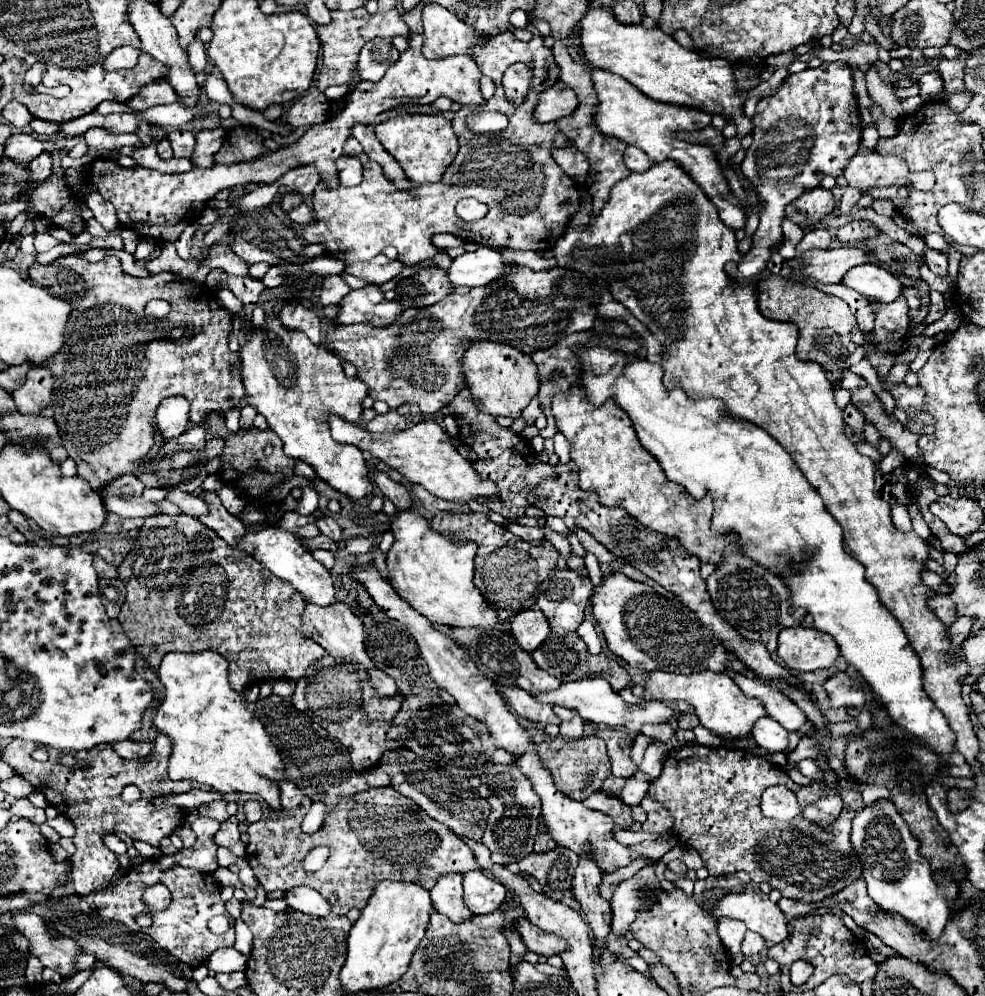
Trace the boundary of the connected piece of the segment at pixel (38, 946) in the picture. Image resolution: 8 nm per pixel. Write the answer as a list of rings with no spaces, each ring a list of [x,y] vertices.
[[[19,911],[11,915],[15,929],[29,941],[29,951],[41,959],[45,967],[57,969],[63,977],[71,977],[73,959],[79,955],[79,945],[69,937],[55,937],[43,919],[29,911]]]

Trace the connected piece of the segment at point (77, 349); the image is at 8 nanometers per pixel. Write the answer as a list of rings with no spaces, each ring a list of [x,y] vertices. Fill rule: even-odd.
[[[77,255],[59,257],[51,265],[33,263],[29,267],[29,277],[49,293],[61,295],[73,309],[65,329],[65,345],[61,347],[61,353],[47,361],[55,379],[51,407],[63,445],[77,463],[77,475],[95,491],[119,475],[135,473],[141,461],[149,461],[157,455],[163,437],[159,437],[155,429],[155,409],[165,397],[183,395],[191,403],[189,419],[193,423],[201,423],[209,411],[225,415],[243,399],[245,389],[237,371],[239,356],[227,347],[231,313],[215,299],[215,291],[209,287],[181,283],[181,277],[173,271],[133,277],[121,269],[117,257],[109,255],[99,263],[83,261]],[[151,299],[165,299],[171,303],[167,319],[145,319],[143,307]]]

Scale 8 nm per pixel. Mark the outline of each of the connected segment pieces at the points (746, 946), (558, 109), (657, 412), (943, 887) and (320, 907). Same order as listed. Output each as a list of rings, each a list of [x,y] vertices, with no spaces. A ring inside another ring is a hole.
[[[747,931],[747,933],[745,933],[745,939],[743,939],[743,947],[741,947],[743,955],[745,955],[745,957],[751,957],[751,955],[761,953],[763,949],[765,949],[763,937],[759,937],[759,935],[753,933],[753,931]]]
[[[559,81],[551,89],[541,91],[533,115],[535,115],[535,121],[549,123],[549,121],[557,121],[565,115],[571,115],[575,107],[577,107],[575,93],[565,83]]]
[[[593,347],[581,353],[581,365],[581,381],[585,381],[583,387],[589,401],[593,405],[603,405],[609,397],[613,397],[631,417],[641,445],[653,453],[671,481],[681,483],[697,499],[703,497],[705,491],[713,495],[715,509],[711,531],[737,533],[741,553],[785,581],[793,607],[805,609],[813,617],[813,627],[829,633],[837,641],[843,659],[865,679],[893,725],[919,739],[927,749],[937,753],[939,763],[945,765],[955,749],[955,735],[951,733],[943,713],[933,705],[931,697],[923,689],[923,669],[919,657],[909,645],[899,621],[895,621],[895,617],[889,615],[889,609],[881,605],[877,589],[865,579],[865,567],[843,549],[843,533],[839,523],[825,509],[819,493],[813,491],[791,455],[769,433],[761,431],[761,427],[751,425],[749,421],[733,421],[731,417],[725,417],[721,413],[723,403],[719,399],[695,401],[687,397],[683,389],[667,391],[661,383],[663,369],[659,363]]]
[[[879,799],[857,811],[853,817],[851,841],[853,851],[861,861],[869,897],[881,909],[901,913],[907,921],[921,927],[931,939],[937,939],[953,913],[951,907],[959,897],[959,887],[951,875],[943,875],[941,881],[935,881],[929,861],[919,853],[921,841],[911,835],[893,801]]]
[[[295,887],[285,893],[285,901],[291,909],[301,911],[313,917],[327,917],[331,913],[331,905],[311,887]]]

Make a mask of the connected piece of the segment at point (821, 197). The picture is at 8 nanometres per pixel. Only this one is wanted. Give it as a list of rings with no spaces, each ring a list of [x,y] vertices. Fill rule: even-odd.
[[[817,187],[809,189],[809,193],[803,193],[797,201],[789,203],[785,207],[785,215],[799,227],[811,227],[819,223],[827,213],[831,213],[833,207],[835,207],[835,197],[831,195],[831,191]]]

